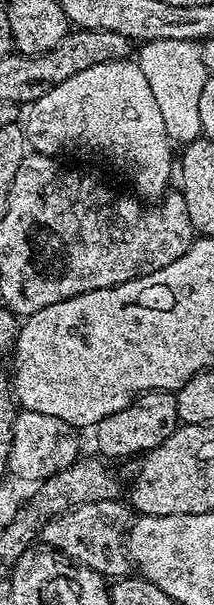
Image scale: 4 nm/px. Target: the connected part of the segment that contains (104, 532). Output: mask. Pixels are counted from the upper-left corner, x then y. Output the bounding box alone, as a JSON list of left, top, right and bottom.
[46,499,129,571]

